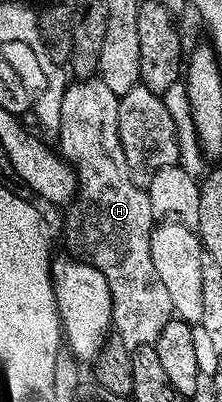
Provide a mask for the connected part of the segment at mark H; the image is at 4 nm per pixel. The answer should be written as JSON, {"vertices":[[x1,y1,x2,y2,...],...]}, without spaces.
{"vertices":[[95,76,88,79,76,80,68,84,65,88,65,95,62,98,61,124,58,131,60,137,59,153,67,160,73,170,76,172,76,197,72,199,67,207,68,215,64,218,64,242,68,245,67,253,71,257,90,264,102,272,102,276,106,276,106,284,110,284,110,296,112,297,112,324,114,327,115,337,120,338,130,348,138,346,151,346,158,340,158,336,162,332,162,328,166,328,166,324,174,316,172,309,172,301,170,300,170,292,166,292,166,287,162,285,162,279,158,276,158,271,154,268,154,260,150,257,150,240,152,239,152,227,154,225,154,215,152,213,152,205,150,204,150,196,147,189,135,186,130,176,130,168,126,164,126,152,122,152,122,140,118,136,118,108,120,100,117,94,110,92,110,88,106,88,106,84,102,84,100,77]]}

